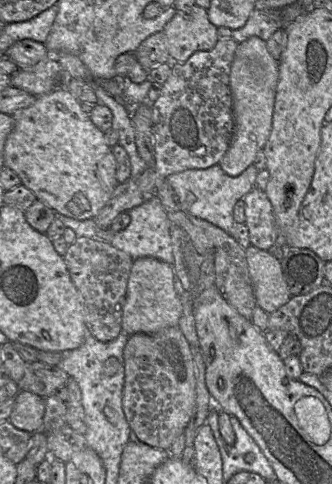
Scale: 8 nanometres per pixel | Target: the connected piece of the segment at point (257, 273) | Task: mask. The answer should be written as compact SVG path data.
M253 245L245 250L256 305L270 314L292 297L283 276L281 261L272 250L262 250Z

